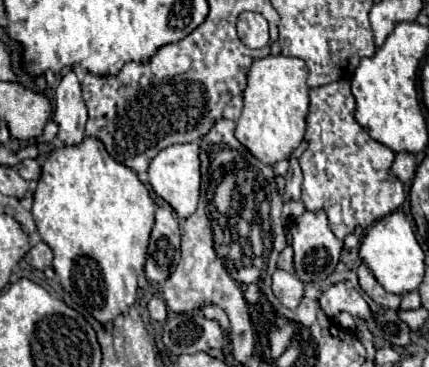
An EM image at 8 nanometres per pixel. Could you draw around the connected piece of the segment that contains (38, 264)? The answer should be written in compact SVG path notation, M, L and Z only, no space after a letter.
M37 242L27 254L25 254L25 262L31 264L37 270L45 270L51 266L53 260L53 252L45 242Z

